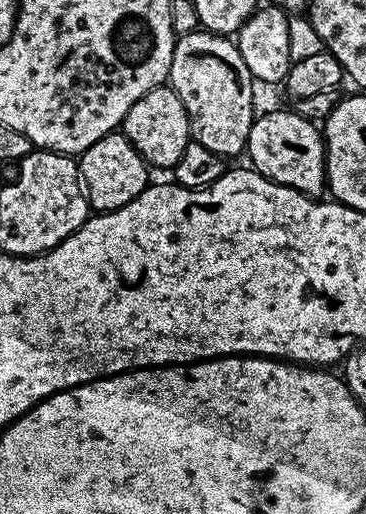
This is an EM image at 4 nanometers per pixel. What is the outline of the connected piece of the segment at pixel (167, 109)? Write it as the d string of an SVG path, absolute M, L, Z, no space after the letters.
M152 86L144 91L143 97L125 114L121 125L123 135L129 138L136 150L152 169L174 169L175 164L185 154L185 146L192 143L193 137L189 118L181 98L169 86Z

